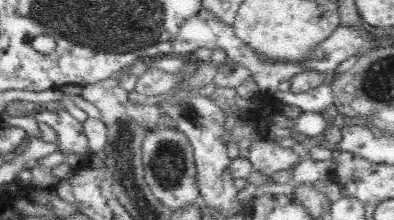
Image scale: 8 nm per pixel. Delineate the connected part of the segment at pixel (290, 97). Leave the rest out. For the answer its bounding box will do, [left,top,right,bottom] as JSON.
[273,83,334,113]

